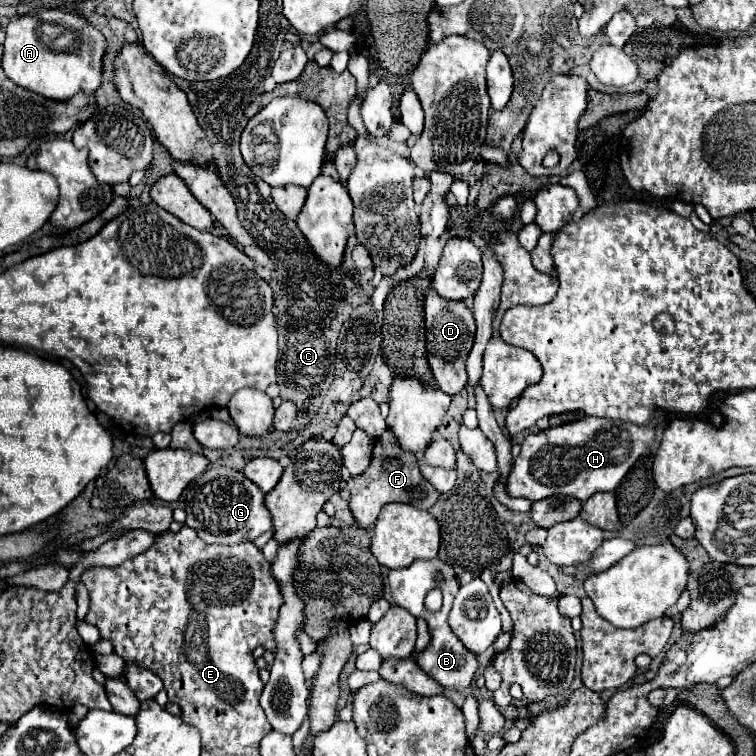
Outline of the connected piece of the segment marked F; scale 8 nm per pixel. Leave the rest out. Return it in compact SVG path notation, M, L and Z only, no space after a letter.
M385 430L375 440L371 466L367 468L365 476L347 480L347 488L351 492L351 500L349 500L351 512L353 512L357 524L363 530L369 530L375 524L375 520L379 516L379 510L385 504L389 504L389 502L403 502L403 504L417 506L421 510L429 510L439 498L439 492L435 492L435 488L427 480L423 480L423 476L419 472L417 458L415 456L407 456L407 452L403 452L399 448L395 436L389 430Z

